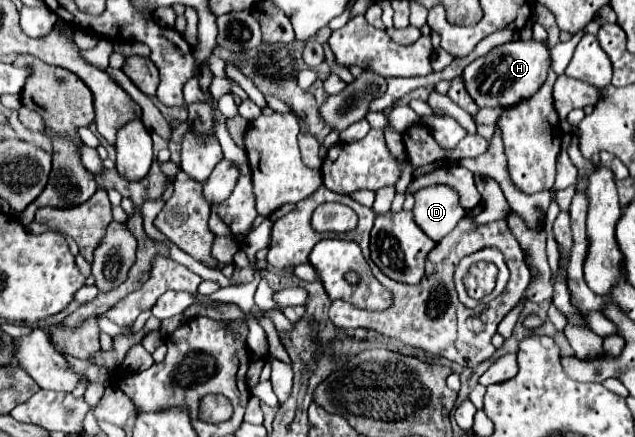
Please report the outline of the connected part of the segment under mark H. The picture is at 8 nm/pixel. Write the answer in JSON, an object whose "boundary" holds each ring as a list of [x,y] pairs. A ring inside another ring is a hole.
{"boundary":[[[511,41],[489,51],[485,57],[475,59],[471,65],[465,67],[463,79],[467,93],[479,107],[513,107],[523,99],[533,97],[537,89],[545,83],[547,71],[551,65],[549,45],[547,41]]]}

